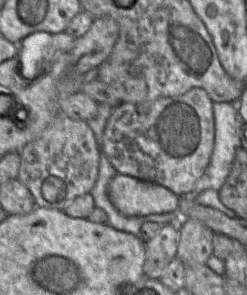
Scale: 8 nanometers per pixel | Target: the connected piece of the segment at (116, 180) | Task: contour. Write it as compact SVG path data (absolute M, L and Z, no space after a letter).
M116 173L108 184L108 197L126 216L177 212L180 196L168 188Z

